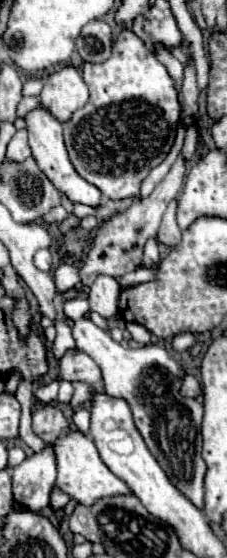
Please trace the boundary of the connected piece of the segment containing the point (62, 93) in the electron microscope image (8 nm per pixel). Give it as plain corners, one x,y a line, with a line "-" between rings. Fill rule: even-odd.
65,66
45,78
45,88
39,98
47,112
59,122
67,122
75,110
85,106
89,92
81,72
75,66

